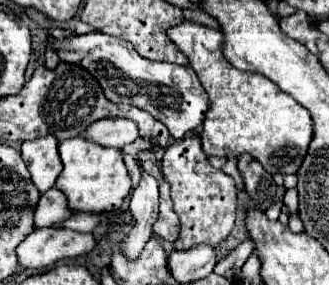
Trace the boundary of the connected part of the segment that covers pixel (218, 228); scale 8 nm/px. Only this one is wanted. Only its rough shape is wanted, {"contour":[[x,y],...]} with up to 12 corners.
{"contour":[[199,134],[167,146],[161,170],[181,218],[175,248],[217,246],[235,222],[231,176]]}

